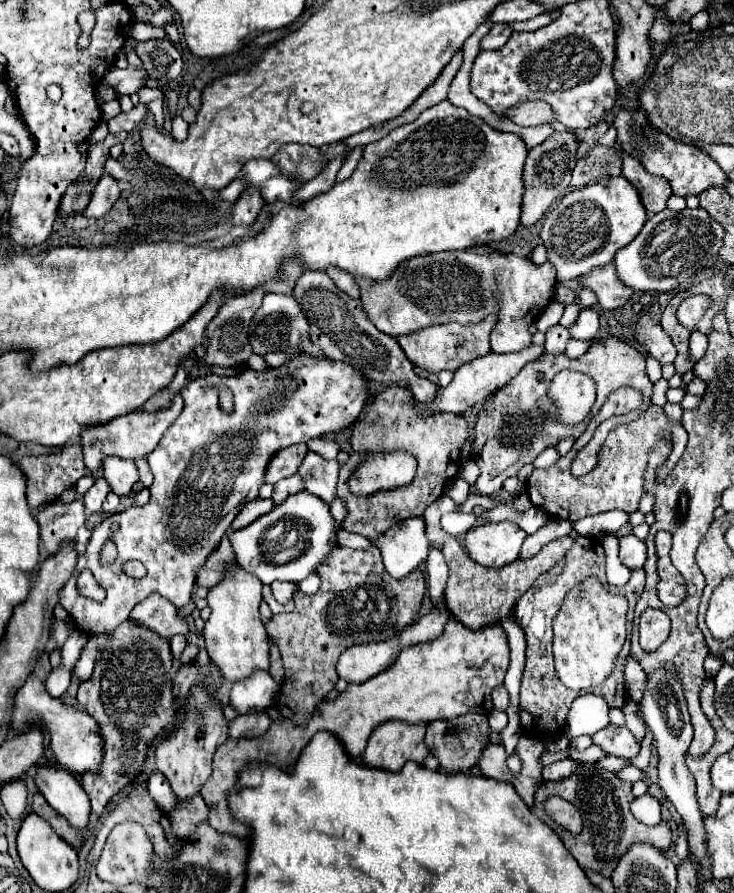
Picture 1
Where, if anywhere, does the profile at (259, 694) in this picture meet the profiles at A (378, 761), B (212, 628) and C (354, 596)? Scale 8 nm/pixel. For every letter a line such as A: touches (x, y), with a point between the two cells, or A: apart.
A: apart
B: touches (251, 673)
C: touches (277, 694)

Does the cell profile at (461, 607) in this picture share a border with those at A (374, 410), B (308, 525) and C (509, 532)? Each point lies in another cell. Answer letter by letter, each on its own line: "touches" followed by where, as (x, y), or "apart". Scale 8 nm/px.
A: touches (431, 503)
B: apart
C: touches (485, 565)

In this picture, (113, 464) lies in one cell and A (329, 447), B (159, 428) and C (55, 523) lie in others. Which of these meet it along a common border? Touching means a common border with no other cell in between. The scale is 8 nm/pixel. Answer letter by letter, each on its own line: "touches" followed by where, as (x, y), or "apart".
A: apart
B: touches (116, 456)
C: apart

